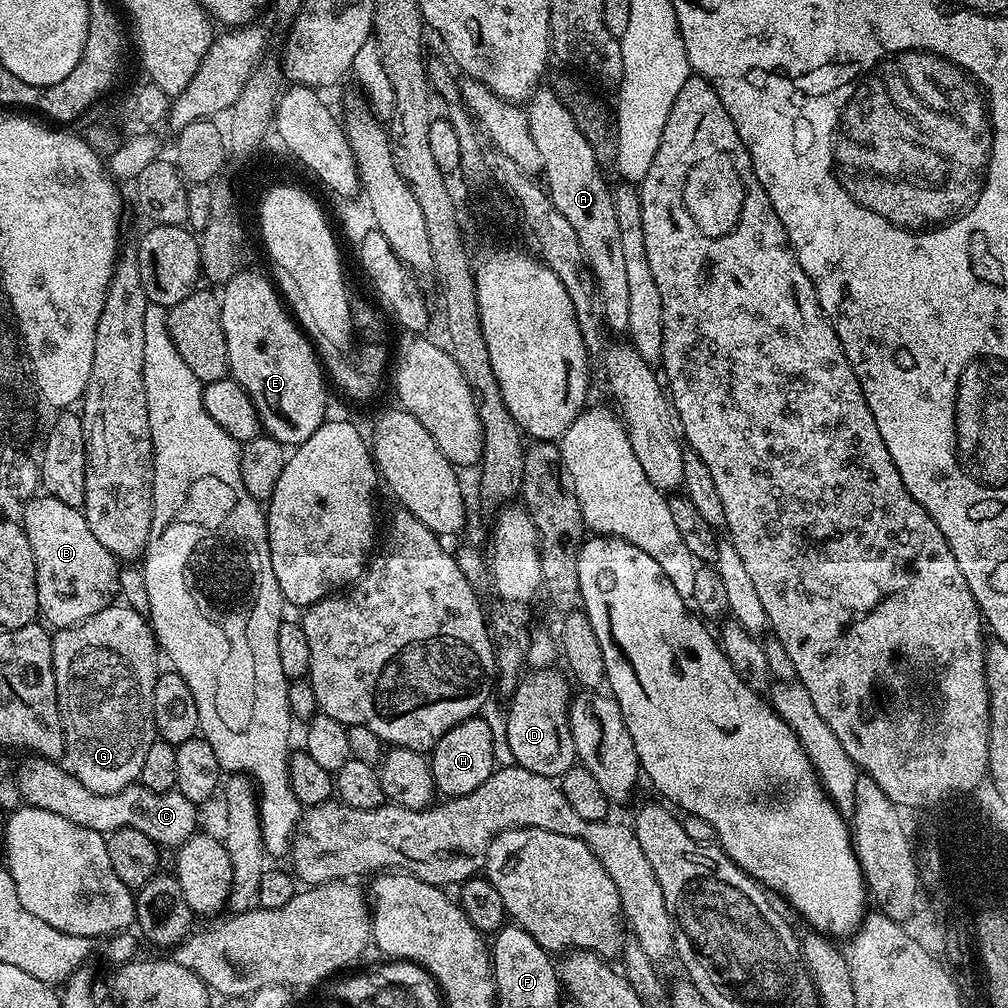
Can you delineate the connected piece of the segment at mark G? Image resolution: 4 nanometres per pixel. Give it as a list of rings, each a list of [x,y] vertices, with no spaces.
[[[123,602],[113,603],[90,618],[86,618],[71,626],[61,627],[52,637],[52,657],[54,658],[54,686],[56,687],[56,697],[60,707],[62,730],[64,731],[63,759],[66,761],[68,771],[78,778],[78,782],[82,782],[82,786],[110,792],[117,792],[128,787],[129,784],[139,781],[142,762],[146,759],[146,750],[150,750],[150,746],[158,739],[152,699],[154,698],[154,682],[162,671],[162,665],[159,664],[162,656],[158,651],[156,636],[152,633],[151,623],[149,623],[144,614],[128,607],[127,604]]]

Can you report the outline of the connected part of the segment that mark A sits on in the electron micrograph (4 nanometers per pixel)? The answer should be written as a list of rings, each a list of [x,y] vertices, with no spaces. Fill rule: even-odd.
[[[540,86],[528,97],[526,111],[530,122],[531,137],[538,146],[538,154],[542,158],[542,177],[546,185],[548,196],[554,202],[554,206],[564,215],[566,222],[574,229],[574,235],[578,238],[578,246],[582,246],[584,261],[588,269],[592,271],[592,277],[596,279],[596,287],[600,289],[602,306],[604,307],[604,323],[620,334],[627,333],[630,322],[630,286],[626,275],[626,261],[622,255],[622,233],[618,231],[618,218],[614,214],[614,202],[612,201],[613,189],[608,188],[604,181],[605,169],[598,162],[594,150],[590,150],[590,142],[586,142],[586,134],[578,130],[578,122],[566,110],[566,106],[557,98],[551,87]]]

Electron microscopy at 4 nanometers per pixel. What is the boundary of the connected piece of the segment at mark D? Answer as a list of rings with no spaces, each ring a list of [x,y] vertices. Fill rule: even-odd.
[[[555,667],[529,671],[510,694],[506,704],[506,747],[515,763],[534,774],[559,778],[577,763],[574,738],[570,734],[568,706],[570,680]]]

